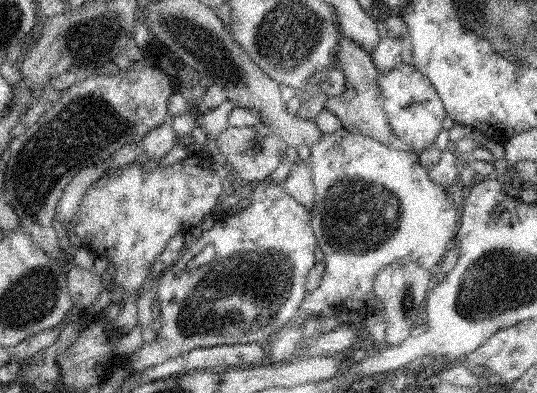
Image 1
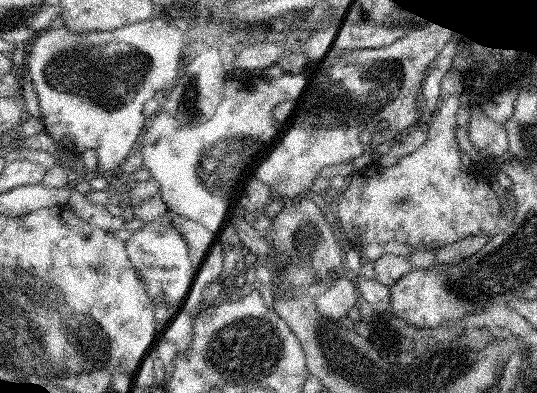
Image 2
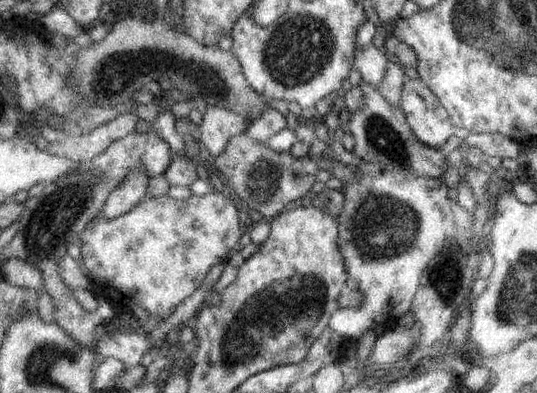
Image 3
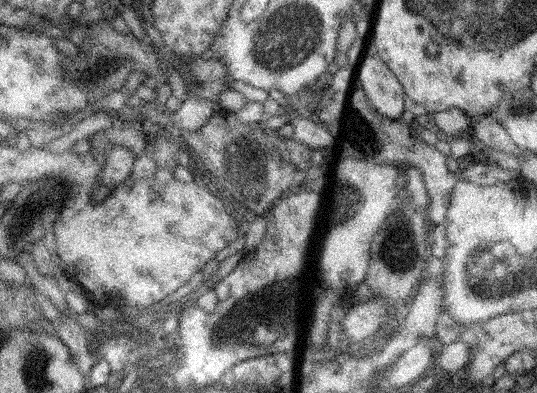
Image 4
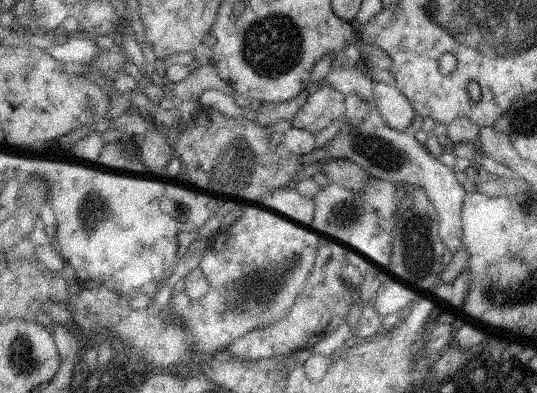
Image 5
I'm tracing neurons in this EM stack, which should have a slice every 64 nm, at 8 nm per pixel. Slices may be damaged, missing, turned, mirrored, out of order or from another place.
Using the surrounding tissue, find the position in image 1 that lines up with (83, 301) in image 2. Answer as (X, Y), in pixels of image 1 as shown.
(477, 52)

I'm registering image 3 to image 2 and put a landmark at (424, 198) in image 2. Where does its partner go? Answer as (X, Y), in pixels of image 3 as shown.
(166, 252)

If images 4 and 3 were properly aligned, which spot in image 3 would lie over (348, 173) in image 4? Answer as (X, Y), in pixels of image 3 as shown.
(398, 193)

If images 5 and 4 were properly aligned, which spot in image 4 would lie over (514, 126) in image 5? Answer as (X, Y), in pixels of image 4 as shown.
(507, 114)

